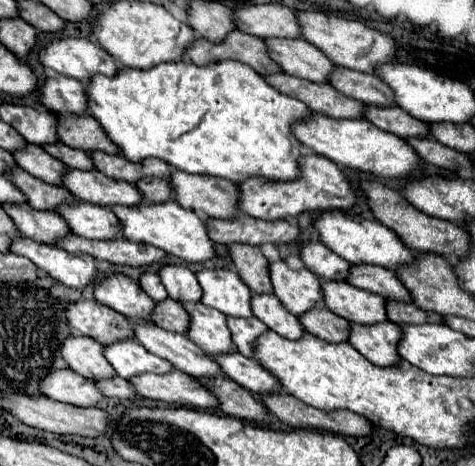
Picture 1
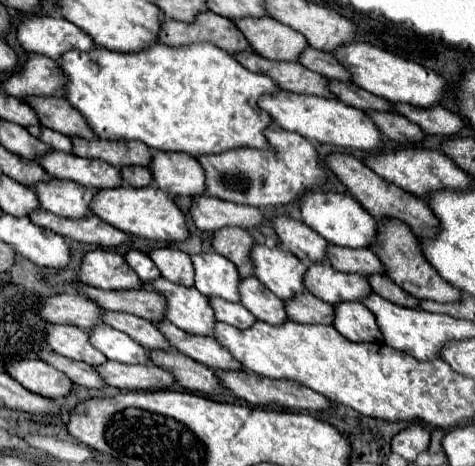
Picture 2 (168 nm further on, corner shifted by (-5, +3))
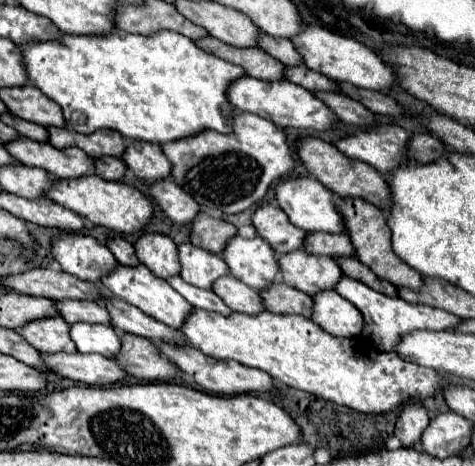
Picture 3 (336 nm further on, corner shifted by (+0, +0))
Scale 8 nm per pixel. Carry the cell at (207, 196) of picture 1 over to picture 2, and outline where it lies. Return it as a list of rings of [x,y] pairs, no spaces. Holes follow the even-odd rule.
[[[152,150],[152,166],[148,168],[154,184],[168,194],[198,196],[204,192],[204,170],[192,156]]]

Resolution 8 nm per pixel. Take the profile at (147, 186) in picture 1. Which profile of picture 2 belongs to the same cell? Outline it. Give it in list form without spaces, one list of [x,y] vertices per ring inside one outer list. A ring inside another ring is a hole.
[[[132,166],[132,168],[120,168],[122,180],[134,188],[144,188],[152,184],[152,176],[148,168],[140,168],[140,166]]]

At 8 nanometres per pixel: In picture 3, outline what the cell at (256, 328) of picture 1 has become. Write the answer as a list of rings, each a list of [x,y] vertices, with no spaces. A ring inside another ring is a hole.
[[[171,277],[167,281],[175,291],[179,291],[193,307],[197,309],[205,309],[205,311],[213,311],[213,313],[221,313],[221,315],[231,315],[233,311],[223,303],[221,297],[217,297],[211,291],[203,291],[199,287],[191,287],[189,283],[185,283],[181,277]]]

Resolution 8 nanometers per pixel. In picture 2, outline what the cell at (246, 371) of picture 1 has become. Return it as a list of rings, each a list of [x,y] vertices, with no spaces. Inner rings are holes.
[[[160,320],[154,322],[154,326],[166,336],[166,340],[172,344],[172,348],[176,348],[178,352],[194,358],[200,364],[206,364],[208,368],[244,368],[238,360],[232,358],[232,354],[228,354],[228,350],[224,350],[214,338],[208,336],[194,336],[194,334],[186,334],[184,330],[176,328],[174,324],[170,324],[168,320]]]

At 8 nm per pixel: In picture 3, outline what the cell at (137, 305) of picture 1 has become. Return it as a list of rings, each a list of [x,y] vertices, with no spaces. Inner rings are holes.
[[[61,233],[53,243],[53,257],[65,273],[83,281],[101,281],[103,275],[119,267],[115,255],[89,235]]]

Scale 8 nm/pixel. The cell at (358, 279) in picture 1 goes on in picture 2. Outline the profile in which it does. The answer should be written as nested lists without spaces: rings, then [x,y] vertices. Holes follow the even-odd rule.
[[[328,244],[326,260],[340,272],[354,272],[362,276],[384,272],[382,262],[370,248],[340,248],[338,244]]]

